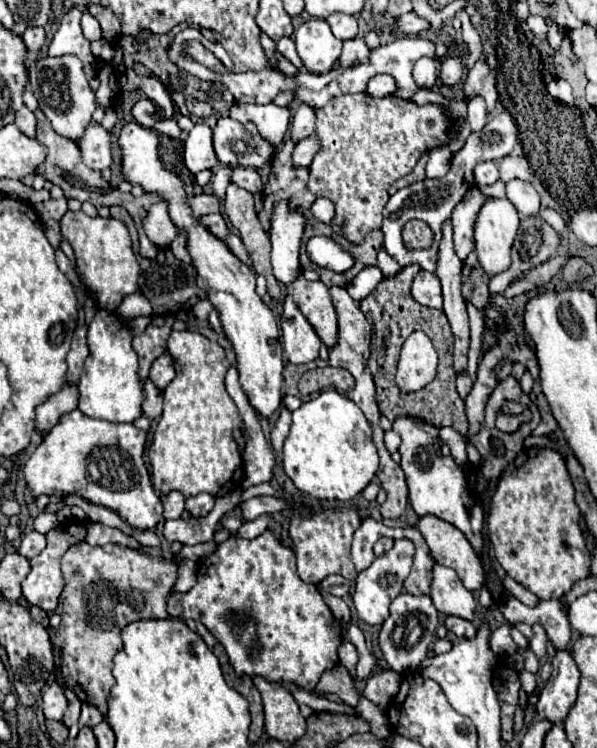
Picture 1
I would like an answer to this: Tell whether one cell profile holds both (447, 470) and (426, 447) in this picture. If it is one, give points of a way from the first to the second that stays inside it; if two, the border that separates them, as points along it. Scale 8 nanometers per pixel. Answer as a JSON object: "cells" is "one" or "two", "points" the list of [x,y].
{"cells":"one","points":[[436,459]]}

